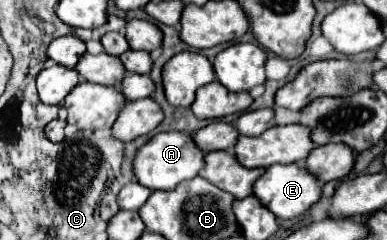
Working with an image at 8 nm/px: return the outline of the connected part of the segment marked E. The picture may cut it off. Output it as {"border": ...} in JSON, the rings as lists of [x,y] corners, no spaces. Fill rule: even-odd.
{"border":[[[274,164],[266,170],[264,176],[256,180],[254,196],[258,196],[260,202],[266,208],[270,208],[278,218],[296,218],[320,200],[322,186],[314,174],[310,174],[306,168],[298,164]]]}

